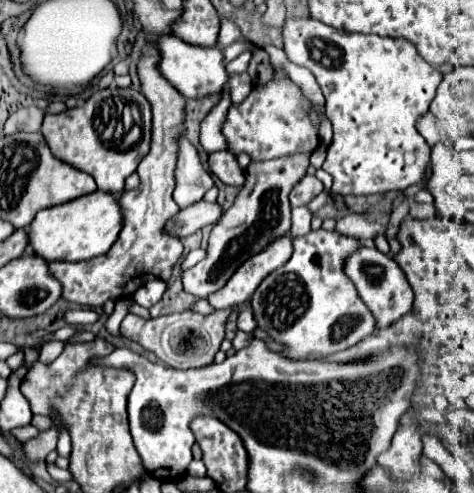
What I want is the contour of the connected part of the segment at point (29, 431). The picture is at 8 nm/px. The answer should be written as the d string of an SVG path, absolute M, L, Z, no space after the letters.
M28 425L26 427L16 428L12 431L13 436L21 441L26 442L29 439L36 437L39 434L39 431L33 425Z

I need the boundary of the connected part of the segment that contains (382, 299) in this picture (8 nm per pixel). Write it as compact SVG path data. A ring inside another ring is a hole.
M360 247L352 255L348 255L344 261L344 273L356 285L362 301L372 309L376 317L376 327L388 327L392 325L392 321L398 321L404 313L412 309L414 295L412 295L412 287L408 285L402 269L398 267L394 259L380 253L376 247L370 247L370 249Z

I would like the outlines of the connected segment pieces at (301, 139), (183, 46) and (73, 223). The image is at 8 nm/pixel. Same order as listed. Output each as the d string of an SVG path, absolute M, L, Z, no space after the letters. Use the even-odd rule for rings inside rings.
M278 69L276 77L266 87L252 89L252 93L240 105L230 107L222 133L232 153L244 151L254 161L266 161L288 153L314 151L320 143L318 127L318 117L308 99L300 93L300 87L294 85L282 69Z
M160 37L160 51L162 51L162 61L160 61L160 71L162 75L186 97L186 99L202 99L208 95L222 93L226 81L228 81L228 71L224 65L224 55L218 47L196 47L180 41L178 37Z
M92 191L68 203L48 207L30 225L30 249L46 261L84 261L104 255L122 229L122 207L112 193Z

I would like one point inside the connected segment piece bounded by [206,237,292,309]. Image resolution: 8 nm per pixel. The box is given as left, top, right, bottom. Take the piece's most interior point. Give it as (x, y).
(243, 283)

